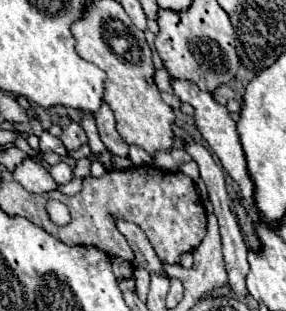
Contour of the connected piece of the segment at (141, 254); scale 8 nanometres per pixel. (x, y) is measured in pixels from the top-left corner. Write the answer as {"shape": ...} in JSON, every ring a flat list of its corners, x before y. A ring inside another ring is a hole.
{"shape":[[118,220,118,230,128,238,130,246,132,246,132,250,136,254,136,266,138,268,148,270,150,274,164,274,162,260,156,256,150,240,146,238,146,234,136,224]]}

